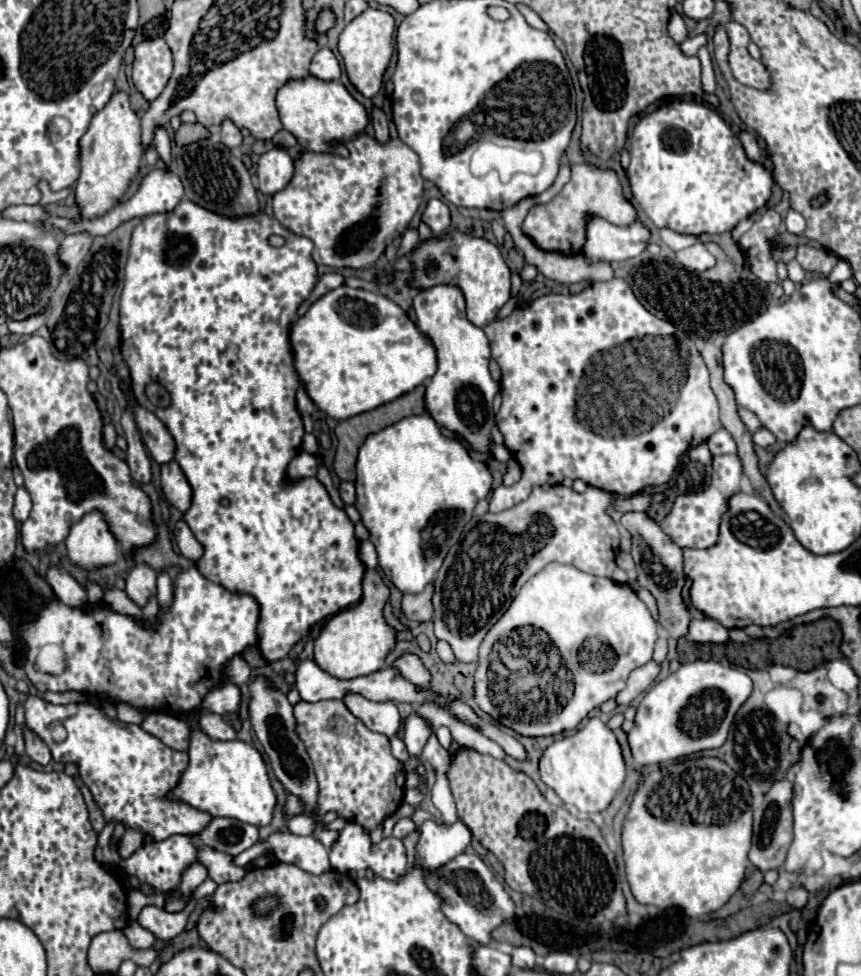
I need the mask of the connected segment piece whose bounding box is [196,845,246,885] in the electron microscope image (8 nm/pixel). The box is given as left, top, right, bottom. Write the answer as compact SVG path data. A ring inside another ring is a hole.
M204 845L204 849L198 849L196 861L208 869L208 877L216 881L218 885L228 883L228 881L240 881L246 875L244 867L234 865L232 855L220 853L216 849L208 849L208 845Z

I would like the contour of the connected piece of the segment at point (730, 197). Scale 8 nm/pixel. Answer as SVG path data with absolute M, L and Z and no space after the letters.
M676 99L654 113L640 119L630 139L628 179L636 203L654 223L654 227L668 227L676 233L702 235L732 231L738 221L750 217L756 209L766 205L772 195L772 175L762 165L750 161L746 155L734 153L734 135L722 115L710 105Z

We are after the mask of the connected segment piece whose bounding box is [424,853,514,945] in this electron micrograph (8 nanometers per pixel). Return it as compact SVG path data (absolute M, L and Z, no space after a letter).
M460 853L460 857L454 857L436 871L424 869L424 879L430 889L442 899L442 913L448 917L448 921L458 925L460 931L476 943L490 943L492 929L498 927L502 921L514 917L514 903L510 895L504 891L504 887L496 881L492 869L478 855Z

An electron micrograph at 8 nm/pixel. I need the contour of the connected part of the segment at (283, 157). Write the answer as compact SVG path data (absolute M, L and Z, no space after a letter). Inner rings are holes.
M274 147L266 151L258 161L258 189L264 195L274 195L288 185L292 173L294 173L292 155L282 147Z

